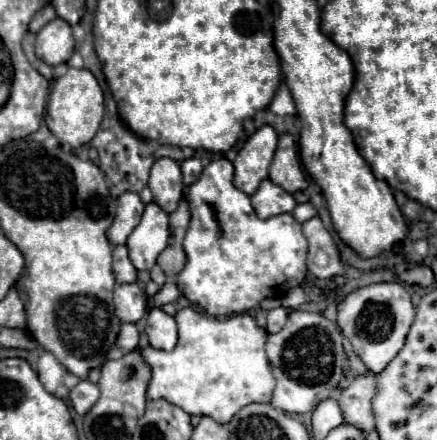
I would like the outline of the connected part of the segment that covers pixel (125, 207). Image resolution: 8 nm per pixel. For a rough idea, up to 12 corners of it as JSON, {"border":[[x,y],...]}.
{"border":[[138,193],[118,197],[118,209],[108,239],[124,245],[140,223],[144,203]]}

